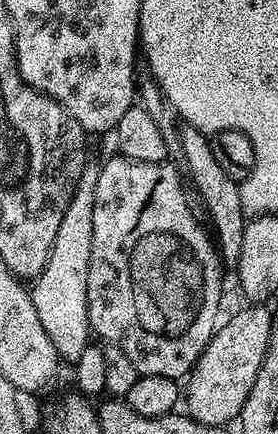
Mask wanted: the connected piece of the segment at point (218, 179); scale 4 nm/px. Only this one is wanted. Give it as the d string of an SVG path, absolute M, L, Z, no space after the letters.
M187 126L181 127L179 133L184 155L182 168L186 176L188 171L187 179L190 184L192 179L192 184L196 187L205 210L208 211L207 223L214 233L221 261L228 266L235 265L238 254L242 254L242 234L246 223L239 183L234 178L230 178L230 174L226 174L226 170L222 170L221 164L215 160L211 139L205 133Z

